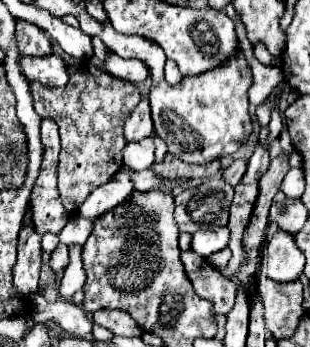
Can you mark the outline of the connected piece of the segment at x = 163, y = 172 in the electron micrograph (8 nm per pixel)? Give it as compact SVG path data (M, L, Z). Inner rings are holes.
M166 154L164 162L156 162L152 166L156 170L156 174L160 174L162 178L204 178L204 176L214 176L216 172L220 172L220 160L214 160L206 166L196 166L196 164L186 164L180 158Z

